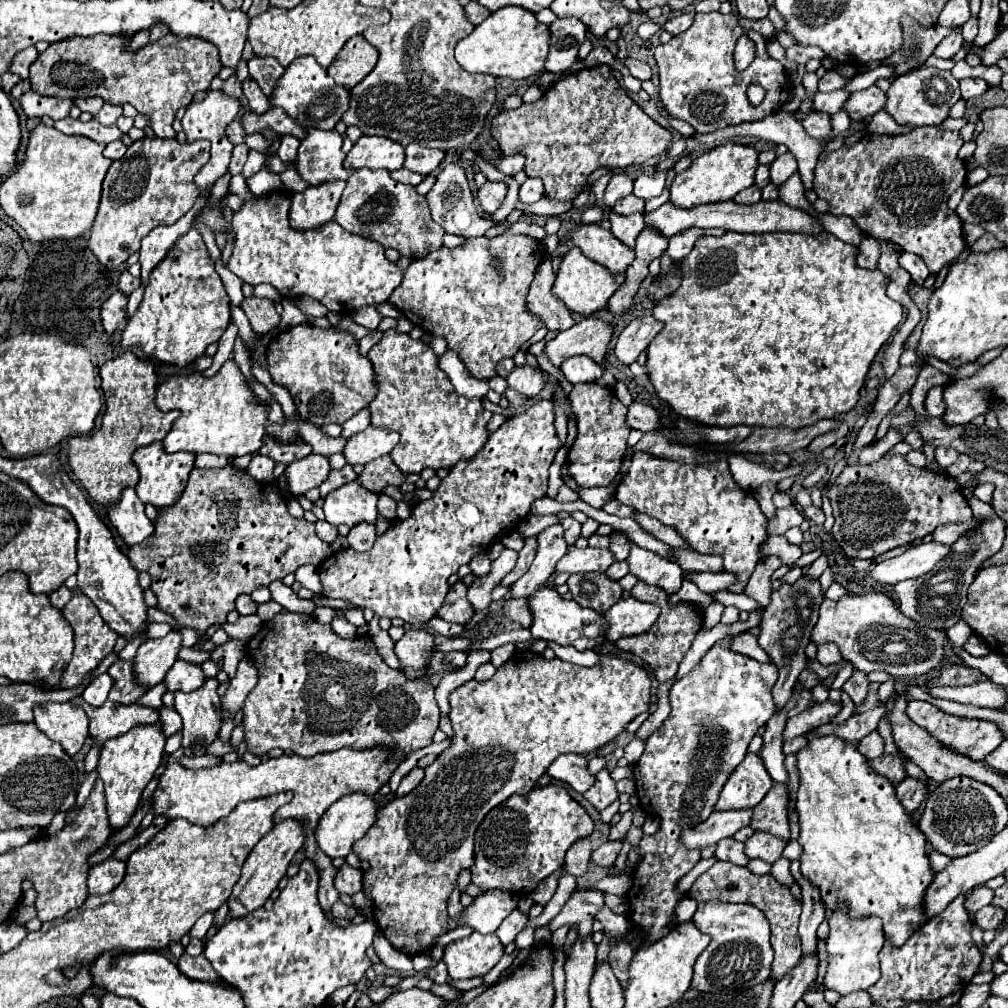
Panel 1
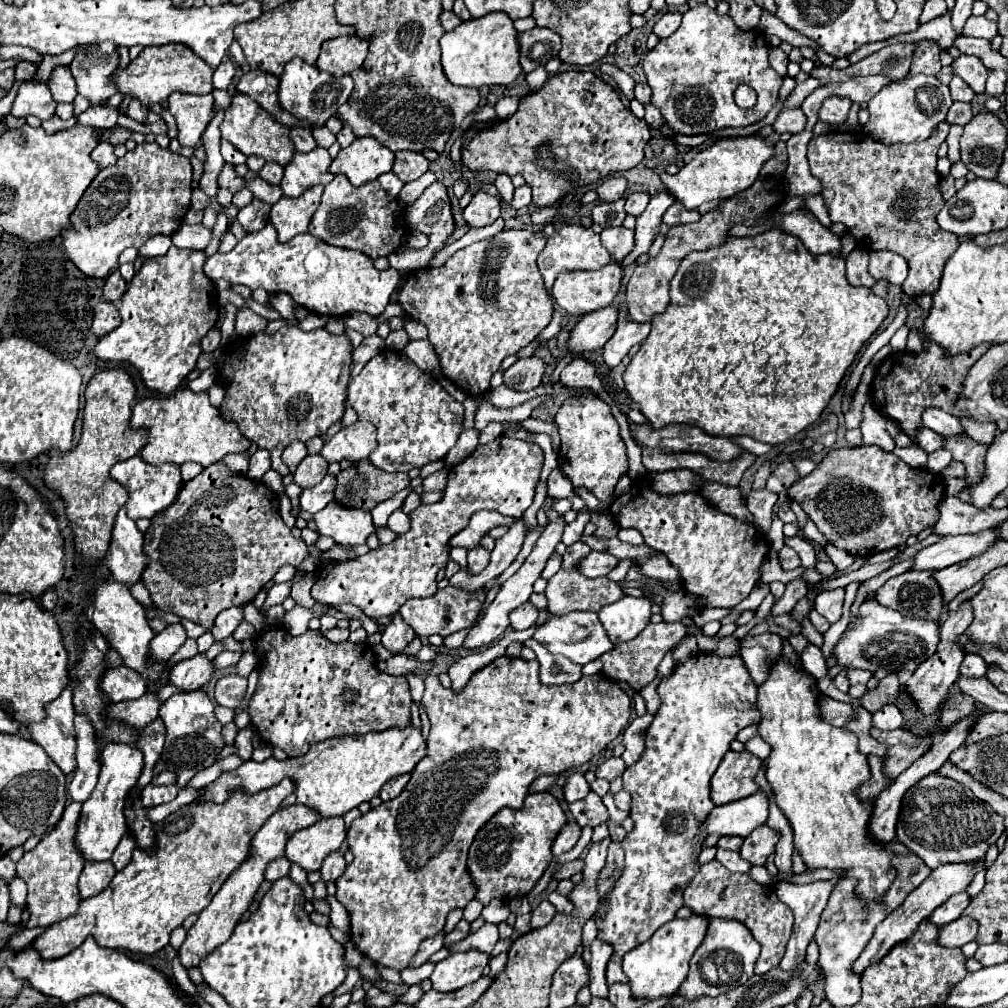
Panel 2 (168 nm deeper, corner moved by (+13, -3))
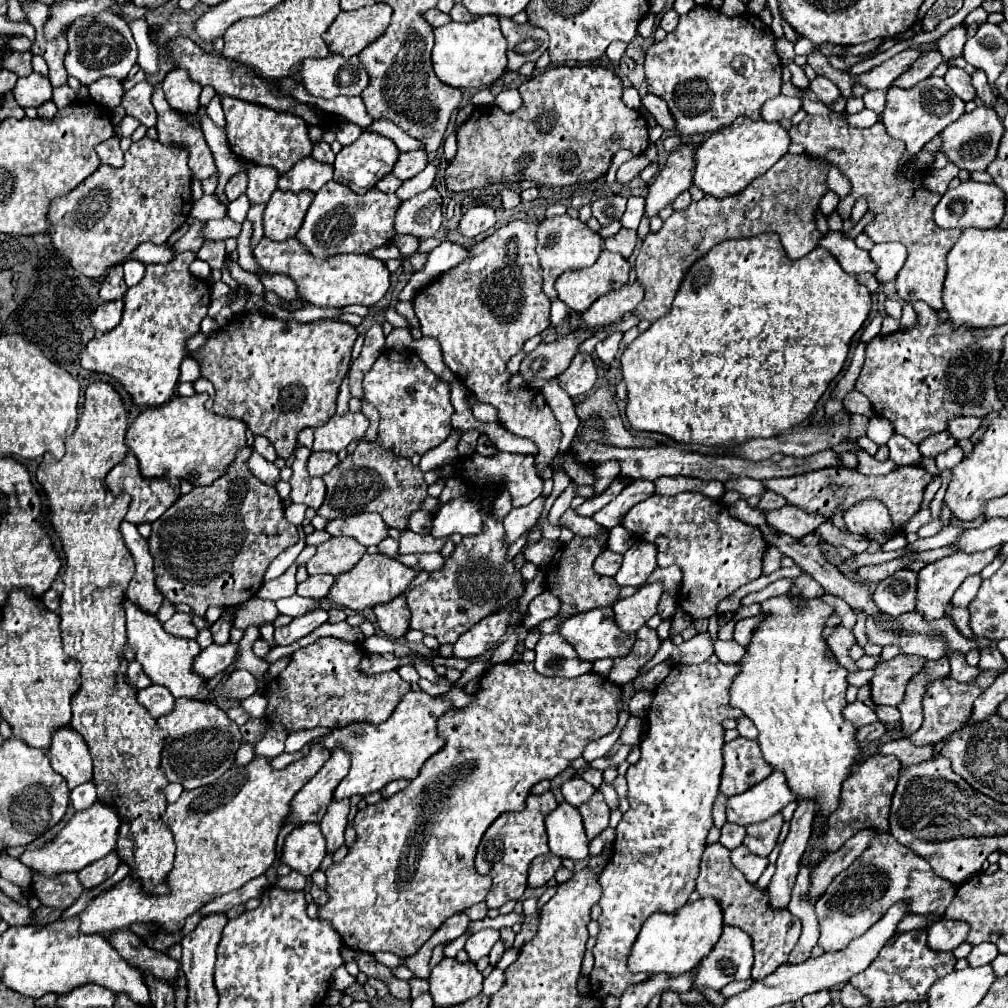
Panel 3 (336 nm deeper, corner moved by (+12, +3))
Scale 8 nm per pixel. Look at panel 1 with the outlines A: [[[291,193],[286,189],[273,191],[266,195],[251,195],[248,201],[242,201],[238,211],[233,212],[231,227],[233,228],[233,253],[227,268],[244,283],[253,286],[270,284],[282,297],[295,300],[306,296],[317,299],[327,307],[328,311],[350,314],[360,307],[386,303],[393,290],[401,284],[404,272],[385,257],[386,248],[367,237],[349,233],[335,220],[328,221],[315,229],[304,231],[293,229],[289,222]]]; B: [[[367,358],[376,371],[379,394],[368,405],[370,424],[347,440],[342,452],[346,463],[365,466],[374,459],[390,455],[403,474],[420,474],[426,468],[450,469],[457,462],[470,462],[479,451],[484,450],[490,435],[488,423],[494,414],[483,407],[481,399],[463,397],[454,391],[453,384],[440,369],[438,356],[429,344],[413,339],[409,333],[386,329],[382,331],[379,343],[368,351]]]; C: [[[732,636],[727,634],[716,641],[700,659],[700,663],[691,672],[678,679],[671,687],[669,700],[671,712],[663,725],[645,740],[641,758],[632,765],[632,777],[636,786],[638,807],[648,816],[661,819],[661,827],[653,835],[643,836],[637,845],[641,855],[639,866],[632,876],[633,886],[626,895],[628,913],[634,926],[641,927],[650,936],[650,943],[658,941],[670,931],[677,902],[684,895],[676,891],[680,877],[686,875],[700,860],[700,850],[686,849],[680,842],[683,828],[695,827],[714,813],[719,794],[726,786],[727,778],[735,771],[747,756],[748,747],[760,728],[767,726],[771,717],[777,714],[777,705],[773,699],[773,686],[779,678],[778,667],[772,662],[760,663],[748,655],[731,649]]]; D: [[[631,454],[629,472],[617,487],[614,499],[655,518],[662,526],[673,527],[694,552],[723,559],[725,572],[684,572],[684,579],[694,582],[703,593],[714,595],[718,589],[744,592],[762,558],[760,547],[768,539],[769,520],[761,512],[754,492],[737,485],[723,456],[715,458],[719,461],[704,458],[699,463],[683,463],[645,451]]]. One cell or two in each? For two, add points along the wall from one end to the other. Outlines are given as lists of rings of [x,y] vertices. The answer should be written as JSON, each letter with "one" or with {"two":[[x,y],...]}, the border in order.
{"A":"one","B":{"two":[[370,424],[389,428],[398,434],[398,443],[390,454]]},"C":"one","D":{"two":[[725,572],[733,572],[737,578],[735,584],[731,584],[726,588]]}}

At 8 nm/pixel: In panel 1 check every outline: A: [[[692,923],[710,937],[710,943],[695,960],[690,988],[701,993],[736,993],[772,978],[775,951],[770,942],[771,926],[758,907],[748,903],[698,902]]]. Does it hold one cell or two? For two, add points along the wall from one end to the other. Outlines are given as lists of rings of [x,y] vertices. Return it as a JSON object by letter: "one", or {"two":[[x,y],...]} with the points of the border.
{"A":"one"}

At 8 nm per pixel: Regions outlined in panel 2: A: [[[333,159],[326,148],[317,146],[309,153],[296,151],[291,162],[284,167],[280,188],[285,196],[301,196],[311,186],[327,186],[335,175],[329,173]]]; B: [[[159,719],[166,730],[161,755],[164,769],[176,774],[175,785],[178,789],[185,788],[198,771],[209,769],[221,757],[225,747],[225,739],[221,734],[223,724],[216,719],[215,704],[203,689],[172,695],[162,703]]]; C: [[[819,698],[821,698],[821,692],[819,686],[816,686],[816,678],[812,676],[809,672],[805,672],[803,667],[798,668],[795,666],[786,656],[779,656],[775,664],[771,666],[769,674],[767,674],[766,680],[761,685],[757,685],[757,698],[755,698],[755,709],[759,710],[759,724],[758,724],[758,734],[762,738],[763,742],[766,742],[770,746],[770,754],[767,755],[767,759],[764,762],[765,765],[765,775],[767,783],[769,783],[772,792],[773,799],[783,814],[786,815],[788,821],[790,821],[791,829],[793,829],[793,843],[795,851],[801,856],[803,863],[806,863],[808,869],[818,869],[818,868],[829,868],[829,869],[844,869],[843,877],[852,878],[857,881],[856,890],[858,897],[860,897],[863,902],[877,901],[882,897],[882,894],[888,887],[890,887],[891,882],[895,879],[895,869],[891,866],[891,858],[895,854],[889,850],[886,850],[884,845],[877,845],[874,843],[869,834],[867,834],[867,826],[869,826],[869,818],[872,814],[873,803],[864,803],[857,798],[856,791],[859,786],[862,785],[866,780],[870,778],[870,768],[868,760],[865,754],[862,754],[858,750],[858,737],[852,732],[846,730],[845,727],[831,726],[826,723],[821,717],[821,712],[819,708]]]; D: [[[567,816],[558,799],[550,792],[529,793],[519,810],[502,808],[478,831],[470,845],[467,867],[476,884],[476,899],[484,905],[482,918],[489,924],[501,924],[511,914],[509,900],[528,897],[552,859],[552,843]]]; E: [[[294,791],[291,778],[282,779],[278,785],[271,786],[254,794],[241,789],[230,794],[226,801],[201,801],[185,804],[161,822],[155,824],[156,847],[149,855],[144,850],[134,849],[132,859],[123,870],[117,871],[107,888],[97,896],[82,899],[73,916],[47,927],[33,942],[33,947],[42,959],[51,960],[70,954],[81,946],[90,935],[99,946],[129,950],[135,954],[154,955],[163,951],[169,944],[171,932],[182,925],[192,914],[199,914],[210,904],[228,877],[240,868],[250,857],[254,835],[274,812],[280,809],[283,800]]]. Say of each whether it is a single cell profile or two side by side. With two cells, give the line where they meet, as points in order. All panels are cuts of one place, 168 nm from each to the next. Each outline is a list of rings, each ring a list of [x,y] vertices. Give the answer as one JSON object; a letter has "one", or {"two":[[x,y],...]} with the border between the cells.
{"A":"one","B":"one","C":"one","D":{"two":[[508,901],[504,898],[494,898],[485,907]]},"E":"one"}

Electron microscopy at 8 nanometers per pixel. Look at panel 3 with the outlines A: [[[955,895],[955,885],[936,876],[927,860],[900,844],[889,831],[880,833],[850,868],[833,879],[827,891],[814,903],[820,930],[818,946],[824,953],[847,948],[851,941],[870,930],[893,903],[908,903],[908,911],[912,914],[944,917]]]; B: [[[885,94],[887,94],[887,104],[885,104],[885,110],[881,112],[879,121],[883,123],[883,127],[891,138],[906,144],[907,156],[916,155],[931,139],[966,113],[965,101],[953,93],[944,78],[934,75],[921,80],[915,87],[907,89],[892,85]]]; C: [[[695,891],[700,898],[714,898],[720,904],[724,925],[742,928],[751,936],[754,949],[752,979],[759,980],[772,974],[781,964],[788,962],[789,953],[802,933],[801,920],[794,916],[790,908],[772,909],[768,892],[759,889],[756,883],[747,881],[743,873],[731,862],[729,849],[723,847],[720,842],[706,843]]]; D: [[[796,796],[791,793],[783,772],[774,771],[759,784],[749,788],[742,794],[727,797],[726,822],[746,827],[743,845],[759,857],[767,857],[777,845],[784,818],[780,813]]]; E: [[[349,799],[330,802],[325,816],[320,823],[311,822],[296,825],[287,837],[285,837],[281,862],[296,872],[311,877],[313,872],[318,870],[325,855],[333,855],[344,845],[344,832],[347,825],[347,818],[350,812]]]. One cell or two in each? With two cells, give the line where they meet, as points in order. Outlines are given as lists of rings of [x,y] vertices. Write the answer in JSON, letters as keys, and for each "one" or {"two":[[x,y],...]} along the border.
{"A":"one","B":"one","C":"one","D":{"two":[[779,813],[774,813],[766,819],[749,823],[745,826]]},"E":{"two":[[320,823],[319,826],[325,840],[326,853]]}}

